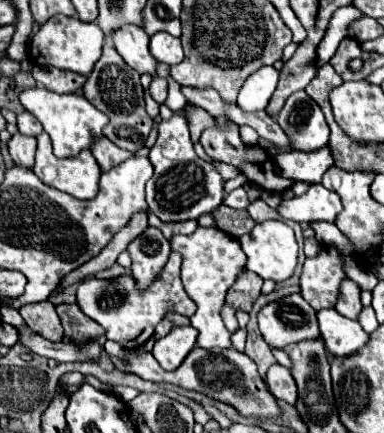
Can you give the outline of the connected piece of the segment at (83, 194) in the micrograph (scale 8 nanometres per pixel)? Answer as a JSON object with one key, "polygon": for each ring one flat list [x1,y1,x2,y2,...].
{"polygon":[[45,132,37,136,33,172,45,184,79,200,93,200,99,192,101,170,91,150,83,150,77,158,57,158,51,148,51,138]]}

